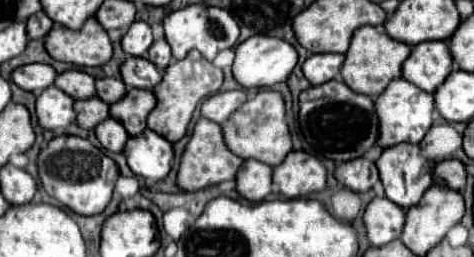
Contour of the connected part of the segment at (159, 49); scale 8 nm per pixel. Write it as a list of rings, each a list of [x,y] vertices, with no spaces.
[[[156,40],[148,50],[148,60],[154,62],[160,70],[166,70],[166,66],[170,66],[174,62],[170,44],[166,40]]]

